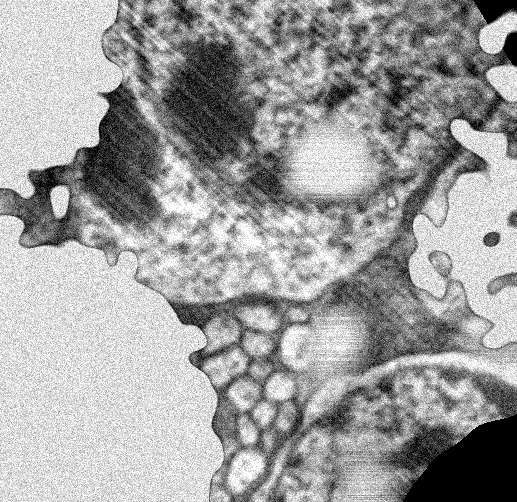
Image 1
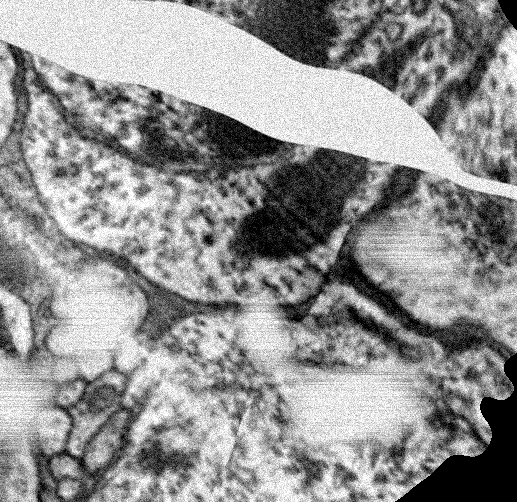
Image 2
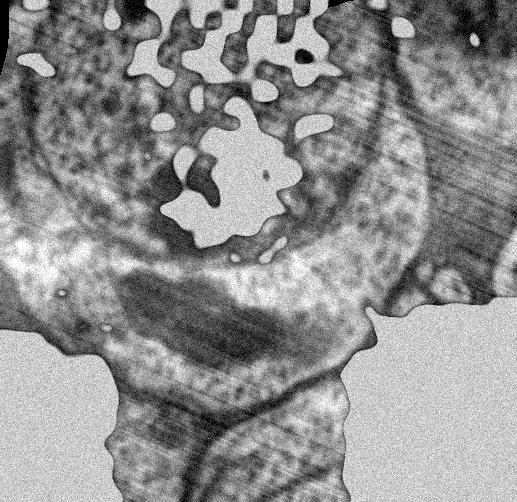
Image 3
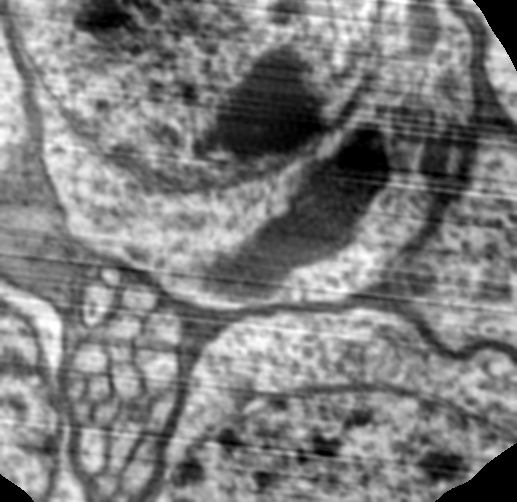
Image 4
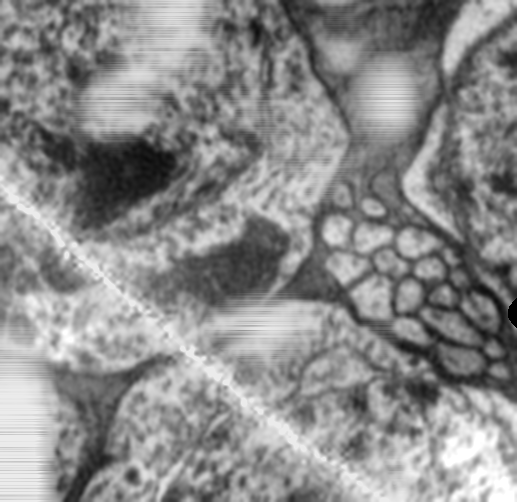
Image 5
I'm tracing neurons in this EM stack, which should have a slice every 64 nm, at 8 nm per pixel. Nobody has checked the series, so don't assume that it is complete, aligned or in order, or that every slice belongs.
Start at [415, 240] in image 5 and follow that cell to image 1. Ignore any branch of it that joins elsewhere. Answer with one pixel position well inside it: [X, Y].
[280, 385]

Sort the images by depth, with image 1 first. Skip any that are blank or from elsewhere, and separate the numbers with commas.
1, 2, 3, 4, 5

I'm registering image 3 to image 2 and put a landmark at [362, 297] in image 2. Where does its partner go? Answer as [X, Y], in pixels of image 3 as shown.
[212, 459]

